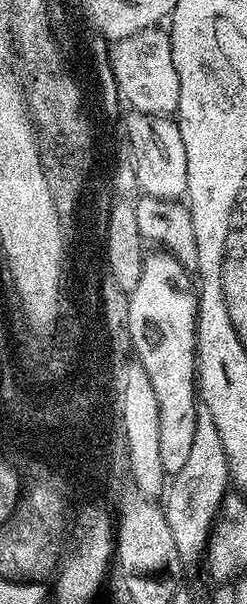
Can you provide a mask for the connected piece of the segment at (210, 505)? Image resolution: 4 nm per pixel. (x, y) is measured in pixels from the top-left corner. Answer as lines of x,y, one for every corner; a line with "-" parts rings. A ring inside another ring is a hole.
202,404
197,405
194,420
194,441
190,443
190,453
186,464
177,474
171,475
163,495
162,509
166,516
166,524
170,524
170,533
174,536
174,548
178,548
178,556
185,567
201,561
204,551
208,548
208,537
212,525
216,522
216,514
220,511
220,501
230,490
230,475
228,473
228,457
222,448
222,436
218,436
218,427
214,425
214,416

